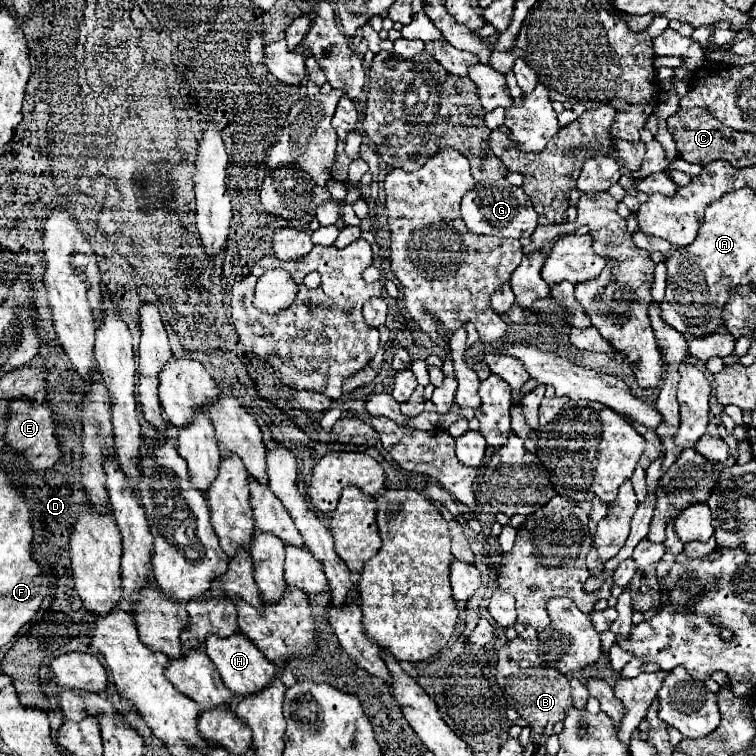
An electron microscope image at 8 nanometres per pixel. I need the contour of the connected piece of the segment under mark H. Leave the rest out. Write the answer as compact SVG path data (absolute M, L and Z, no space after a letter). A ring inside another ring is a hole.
M236 632L232 636L228 636L228 638L208 634L208 638L206 638L206 654L216 664L218 672L222 676L222 682L234 694L242 694L242 696L244 694L254 694L258 690L262 690L276 676L276 666L242 632Z

